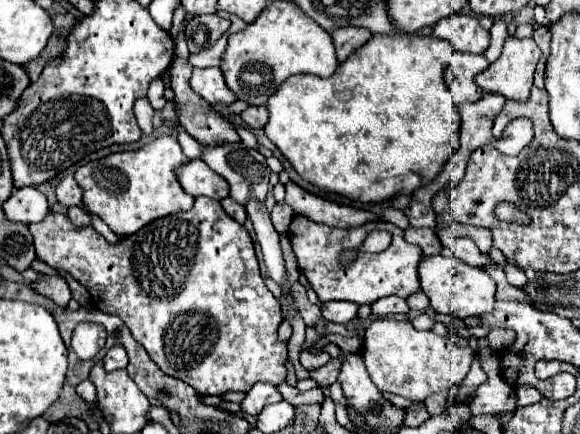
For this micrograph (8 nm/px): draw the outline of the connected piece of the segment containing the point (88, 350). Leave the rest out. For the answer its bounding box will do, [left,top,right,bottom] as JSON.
[72,328,106,360]

